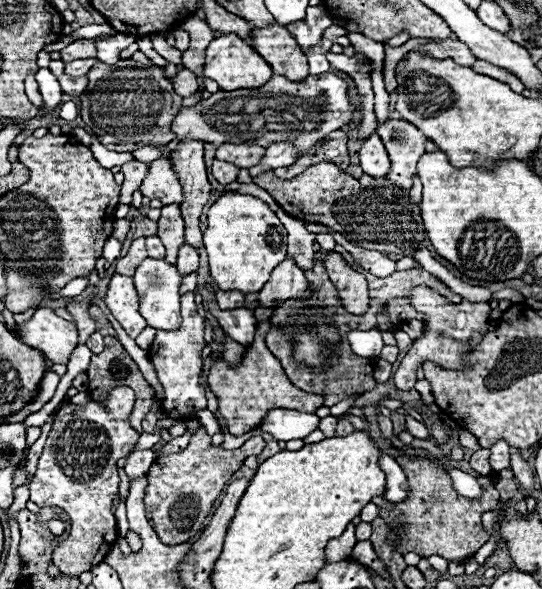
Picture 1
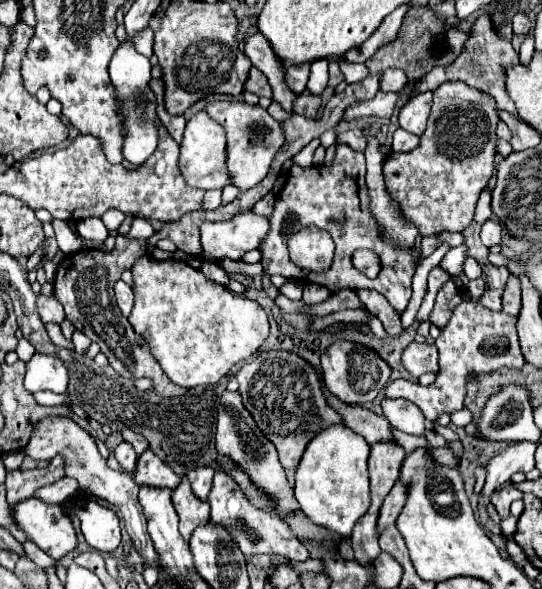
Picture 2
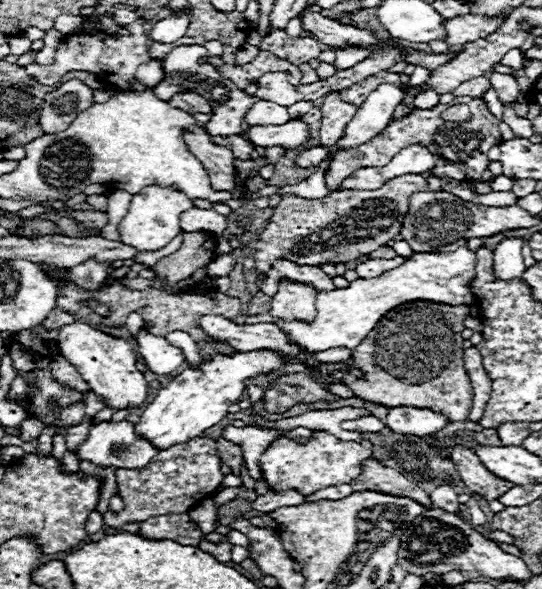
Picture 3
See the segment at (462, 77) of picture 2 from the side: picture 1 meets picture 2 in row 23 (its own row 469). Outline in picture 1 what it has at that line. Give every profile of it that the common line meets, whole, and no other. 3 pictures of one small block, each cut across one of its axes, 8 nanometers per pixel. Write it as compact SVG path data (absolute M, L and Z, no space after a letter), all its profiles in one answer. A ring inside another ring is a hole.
M480 448L480 450L476 450L474 454L472 454L472 458L470 458L470 466L478 472L478 474L482 474L482 476L488 476L490 472L492 472L492 468L490 468L490 462L488 462L488 450L484 450L484 448Z

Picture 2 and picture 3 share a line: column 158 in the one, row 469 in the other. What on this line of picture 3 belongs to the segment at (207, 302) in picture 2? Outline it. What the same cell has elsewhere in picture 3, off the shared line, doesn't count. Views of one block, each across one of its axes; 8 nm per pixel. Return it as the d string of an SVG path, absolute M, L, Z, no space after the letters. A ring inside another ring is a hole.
M312 430L312 438L308 442L296 442L290 438L272 442L260 456L258 464L262 470L262 478L268 482L270 490L296 490L302 496L310 496L328 486L350 484L352 480L356 480L356 476L362 474L364 460L372 458L372 454L374 444L370 440L340 440L326 430Z

